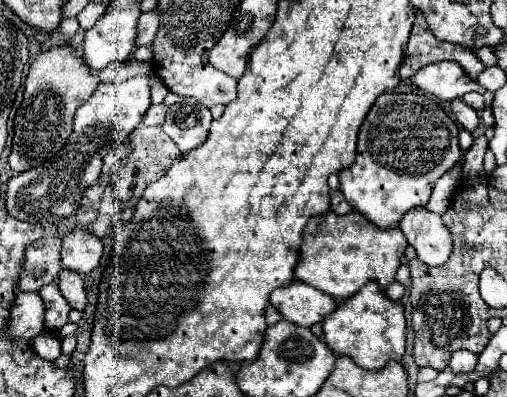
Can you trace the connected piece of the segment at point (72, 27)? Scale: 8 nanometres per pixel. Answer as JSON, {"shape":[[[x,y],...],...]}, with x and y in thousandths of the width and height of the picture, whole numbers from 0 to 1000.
{"shape":[[[134,45],[134,50],[122,50],[118,55],[118,86],[122,86],[122,101],[126,101],[126,111],[130,116],[138,116],[138,101],[146,96],[146,86],[150,86],[150,76],[154,76],[158,65],[154,65],[154,55],[150,55],[150,45]]]}

